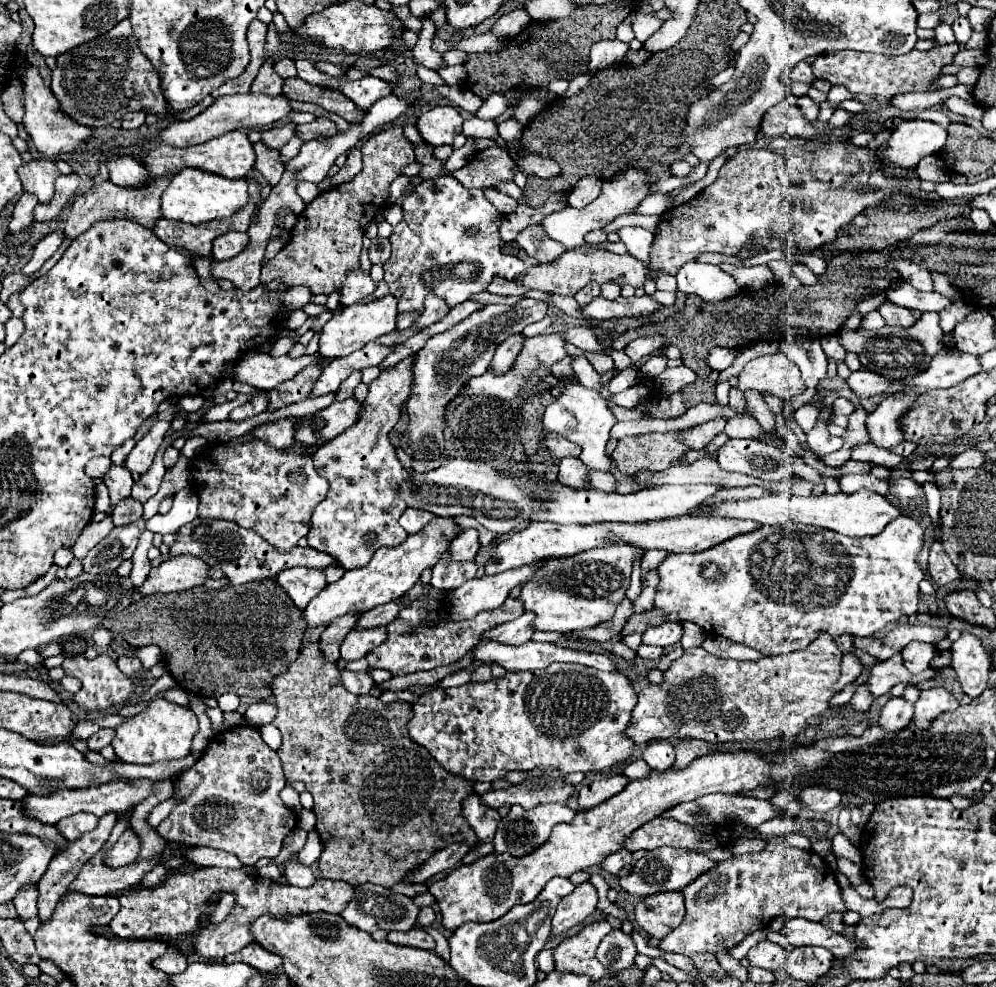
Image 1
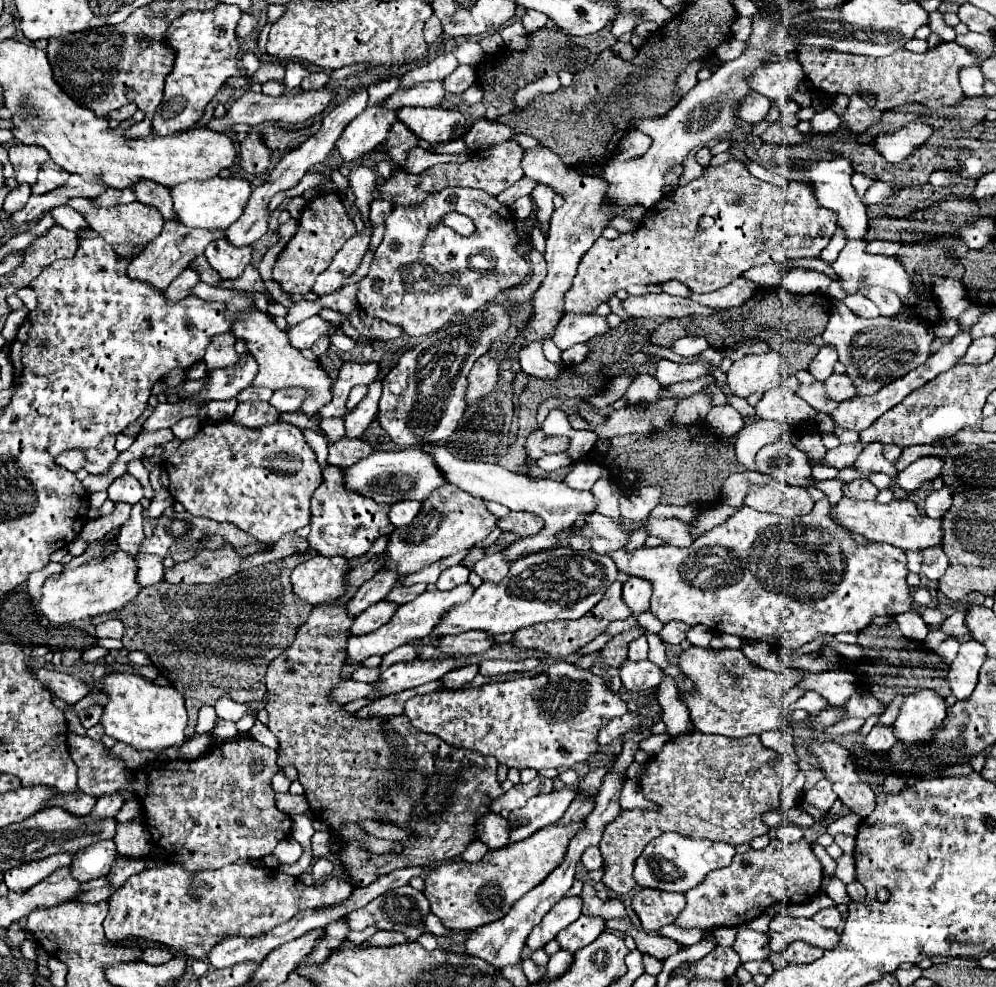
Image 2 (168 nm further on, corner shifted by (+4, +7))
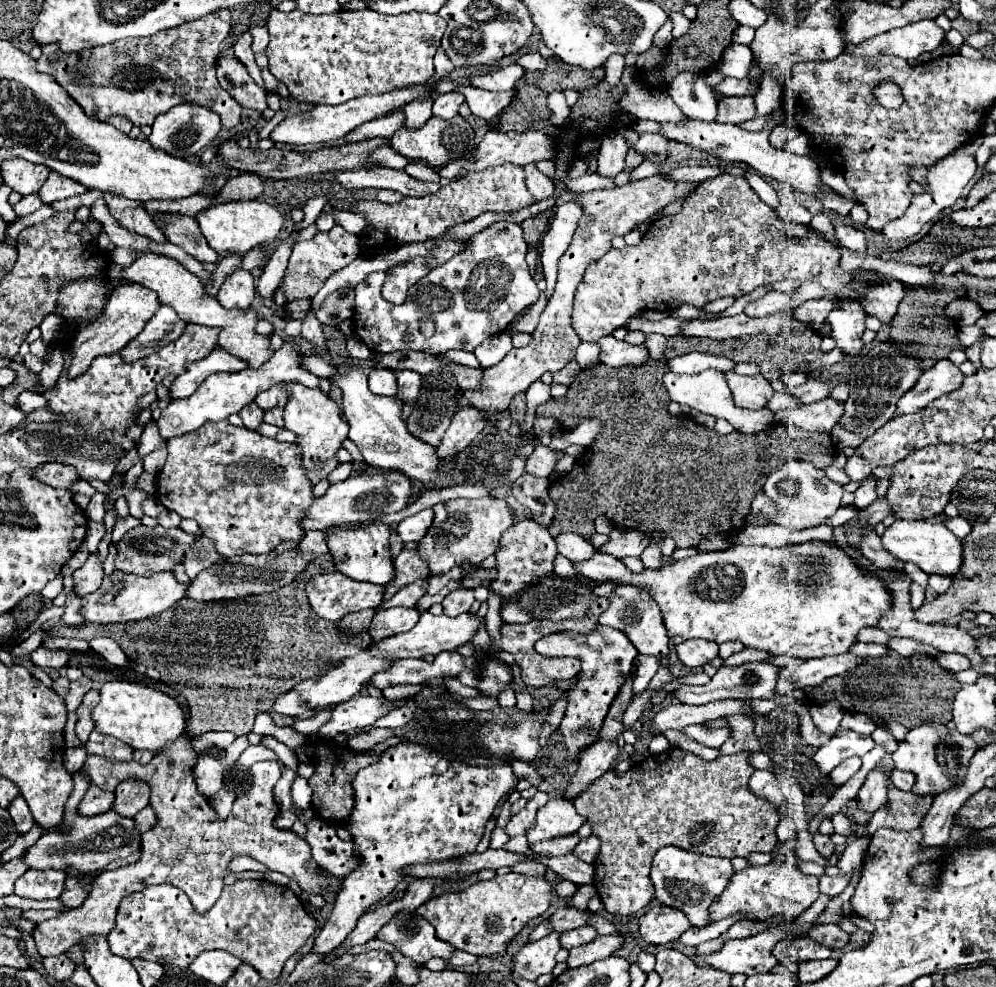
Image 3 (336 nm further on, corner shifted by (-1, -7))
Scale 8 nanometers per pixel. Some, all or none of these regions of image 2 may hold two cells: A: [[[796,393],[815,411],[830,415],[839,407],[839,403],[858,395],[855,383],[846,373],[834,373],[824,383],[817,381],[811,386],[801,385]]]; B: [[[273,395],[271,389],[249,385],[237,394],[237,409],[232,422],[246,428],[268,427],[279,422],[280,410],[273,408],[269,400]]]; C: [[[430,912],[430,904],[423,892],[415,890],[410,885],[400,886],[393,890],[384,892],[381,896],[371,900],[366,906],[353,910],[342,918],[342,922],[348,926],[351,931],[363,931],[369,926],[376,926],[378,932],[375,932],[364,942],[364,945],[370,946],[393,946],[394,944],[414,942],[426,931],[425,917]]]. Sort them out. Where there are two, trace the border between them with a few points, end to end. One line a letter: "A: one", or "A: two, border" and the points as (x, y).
A: two, border (824, 383), (826, 393), (831, 398), (840, 402)
B: two, border (268, 402), (250, 400), (238, 403)
C: two, border (378, 930), (396, 930), (402, 932), (407, 939)

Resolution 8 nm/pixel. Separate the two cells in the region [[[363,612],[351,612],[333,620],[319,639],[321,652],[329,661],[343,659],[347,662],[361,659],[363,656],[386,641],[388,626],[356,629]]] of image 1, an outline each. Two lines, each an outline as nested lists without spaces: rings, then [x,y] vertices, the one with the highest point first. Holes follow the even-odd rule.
[[[351,612],[346,616],[341,616],[337,620],[333,620],[332,624],[327,626],[319,639],[321,652],[329,661],[337,661],[340,659],[340,645],[343,643],[345,636],[356,628],[359,618],[363,612]]]
[[[386,625],[366,629],[353,628],[340,645],[340,657],[347,662],[361,659],[386,641],[387,637]]]

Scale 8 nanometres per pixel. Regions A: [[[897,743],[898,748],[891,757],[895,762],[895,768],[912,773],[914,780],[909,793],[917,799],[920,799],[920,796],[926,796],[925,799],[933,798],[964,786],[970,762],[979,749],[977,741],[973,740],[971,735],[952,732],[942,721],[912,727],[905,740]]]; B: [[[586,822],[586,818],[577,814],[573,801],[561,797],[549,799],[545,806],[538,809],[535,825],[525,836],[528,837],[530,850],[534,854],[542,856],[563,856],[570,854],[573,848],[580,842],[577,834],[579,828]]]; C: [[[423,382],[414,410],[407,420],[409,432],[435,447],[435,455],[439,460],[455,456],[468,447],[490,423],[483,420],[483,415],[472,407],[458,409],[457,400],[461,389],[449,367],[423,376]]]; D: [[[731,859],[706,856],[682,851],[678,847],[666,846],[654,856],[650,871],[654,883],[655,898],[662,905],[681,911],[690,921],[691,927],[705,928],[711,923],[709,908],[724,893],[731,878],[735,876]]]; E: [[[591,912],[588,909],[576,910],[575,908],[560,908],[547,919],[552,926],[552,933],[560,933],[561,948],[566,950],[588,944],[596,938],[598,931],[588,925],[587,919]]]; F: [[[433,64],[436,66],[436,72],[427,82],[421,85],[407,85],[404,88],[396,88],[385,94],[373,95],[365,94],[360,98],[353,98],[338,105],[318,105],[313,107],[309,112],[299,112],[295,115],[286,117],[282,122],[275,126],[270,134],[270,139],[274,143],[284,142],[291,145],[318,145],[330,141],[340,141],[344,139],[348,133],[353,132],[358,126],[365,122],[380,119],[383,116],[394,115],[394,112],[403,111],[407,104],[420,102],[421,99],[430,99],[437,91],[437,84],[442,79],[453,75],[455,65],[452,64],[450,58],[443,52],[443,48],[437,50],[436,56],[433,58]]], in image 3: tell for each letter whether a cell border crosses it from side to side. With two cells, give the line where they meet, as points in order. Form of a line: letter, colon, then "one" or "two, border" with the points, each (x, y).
A: one
B: two, border (576, 833), (538, 841), (530, 845)
C: two, border (459, 409), (451, 417), (449, 425), (436, 446)
D: one
E: two, border (587, 925), (573, 927), (560, 933)
F: one

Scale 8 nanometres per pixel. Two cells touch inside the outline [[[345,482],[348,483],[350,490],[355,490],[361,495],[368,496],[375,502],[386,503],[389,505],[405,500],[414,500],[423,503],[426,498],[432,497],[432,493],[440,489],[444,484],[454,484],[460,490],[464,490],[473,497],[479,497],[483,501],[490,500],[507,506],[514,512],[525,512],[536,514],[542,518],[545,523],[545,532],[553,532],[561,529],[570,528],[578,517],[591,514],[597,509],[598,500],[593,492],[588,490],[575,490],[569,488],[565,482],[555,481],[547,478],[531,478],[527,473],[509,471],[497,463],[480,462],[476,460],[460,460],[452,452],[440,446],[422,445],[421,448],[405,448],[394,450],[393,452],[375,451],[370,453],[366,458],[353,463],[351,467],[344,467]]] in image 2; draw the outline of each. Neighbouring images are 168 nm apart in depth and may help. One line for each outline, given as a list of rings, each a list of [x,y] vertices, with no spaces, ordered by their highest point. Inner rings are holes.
[[[422,445],[422,450],[434,456],[435,463],[445,474],[447,483],[458,486],[473,497],[490,500],[507,506],[514,512],[536,514],[545,523],[545,532],[570,528],[578,517],[591,514],[597,509],[598,500],[593,492],[569,488],[565,482],[547,478],[531,478],[527,473],[509,471],[497,463],[476,460],[460,460],[452,452],[440,446]]]
[[[405,448],[393,452],[375,451],[353,463],[353,466],[344,467],[344,472],[345,482],[350,490],[368,496],[375,502],[389,505],[405,500],[423,503],[426,498],[432,497],[432,493],[437,489],[447,484],[447,478],[435,463],[434,456],[422,448]]]

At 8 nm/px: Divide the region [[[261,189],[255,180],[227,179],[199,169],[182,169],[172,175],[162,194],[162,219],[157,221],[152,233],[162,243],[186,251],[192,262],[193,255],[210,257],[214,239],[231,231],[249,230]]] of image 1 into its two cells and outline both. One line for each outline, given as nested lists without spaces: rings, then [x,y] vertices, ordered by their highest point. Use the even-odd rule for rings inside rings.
[[[185,168],[172,175],[162,194],[162,218],[181,224],[201,225],[232,217],[249,204],[248,181],[244,178],[227,179],[199,169]]]
[[[249,180],[249,204],[246,205],[244,209],[241,209],[239,212],[232,215],[232,217],[219,221],[210,221],[210,223],[204,223],[201,225],[181,224],[179,221],[171,221],[162,218],[157,221],[152,233],[154,233],[162,243],[170,245],[170,247],[186,251],[192,262],[194,261],[193,255],[197,255],[197,257],[210,257],[212,256],[214,239],[217,239],[217,237],[220,237],[225,233],[230,233],[231,231],[246,232],[249,230],[249,226],[254,215],[254,209],[256,204],[260,201],[261,189],[262,188],[260,188],[260,185],[255,180]]]

